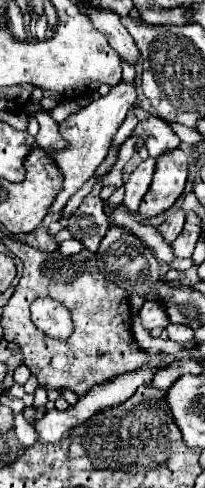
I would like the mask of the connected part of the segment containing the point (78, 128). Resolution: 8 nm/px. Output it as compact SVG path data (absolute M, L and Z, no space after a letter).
M119 81L115 87L111 87L111 91L99 99L95 99L91 105L83 107L83 111L77 111L73 115L69 115L61 125L59 125L59 131L61 135L65 137L65 141L69 143L69 149L65 151L57 151L57 153L51 153L51 157L55 157L55 163L57 167L63 171L63 191L59 191L55 203L51 205L51 211L61 211L69 197L75 195L81 185L95 173L95 169L99 167L99 163L105 159L107 155L107 149L111 145L111 139L113 135L117 133L119 125L123 123L129 107L135 103L137 99L137 85L135 83L127 83L127 81Z

